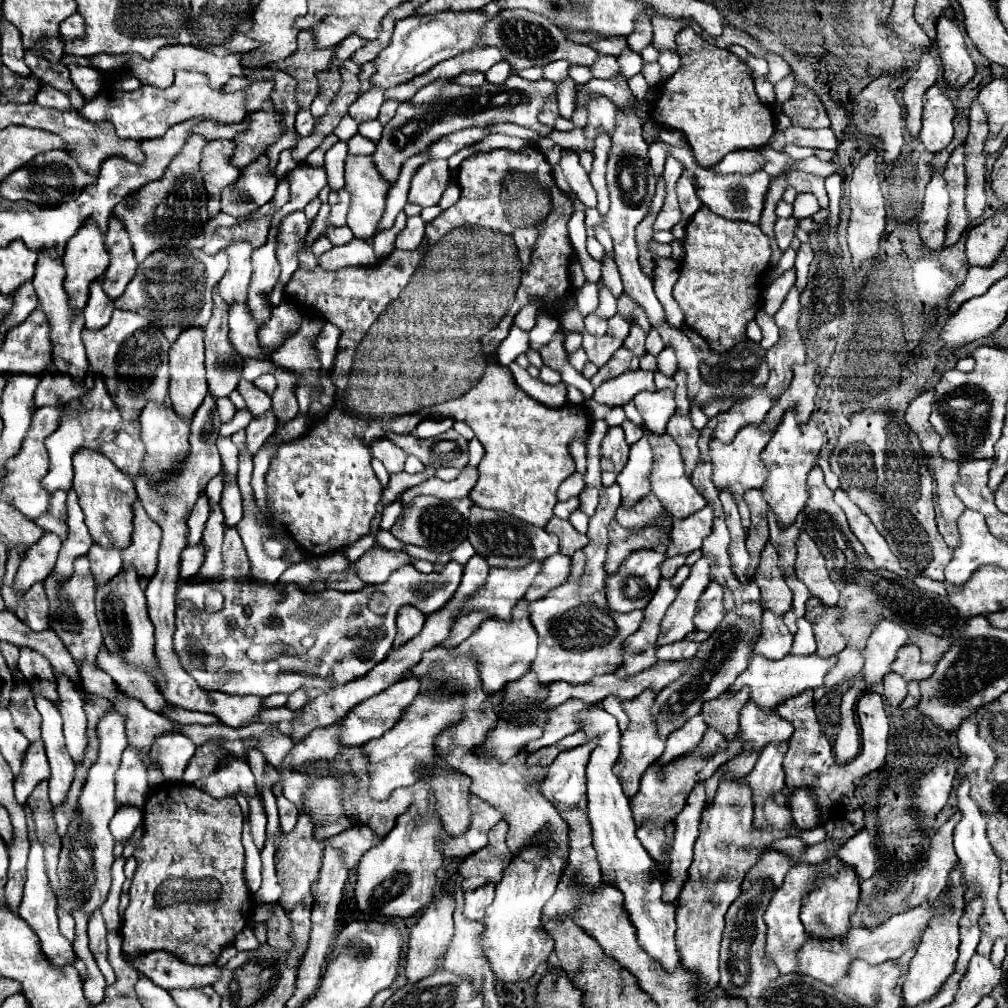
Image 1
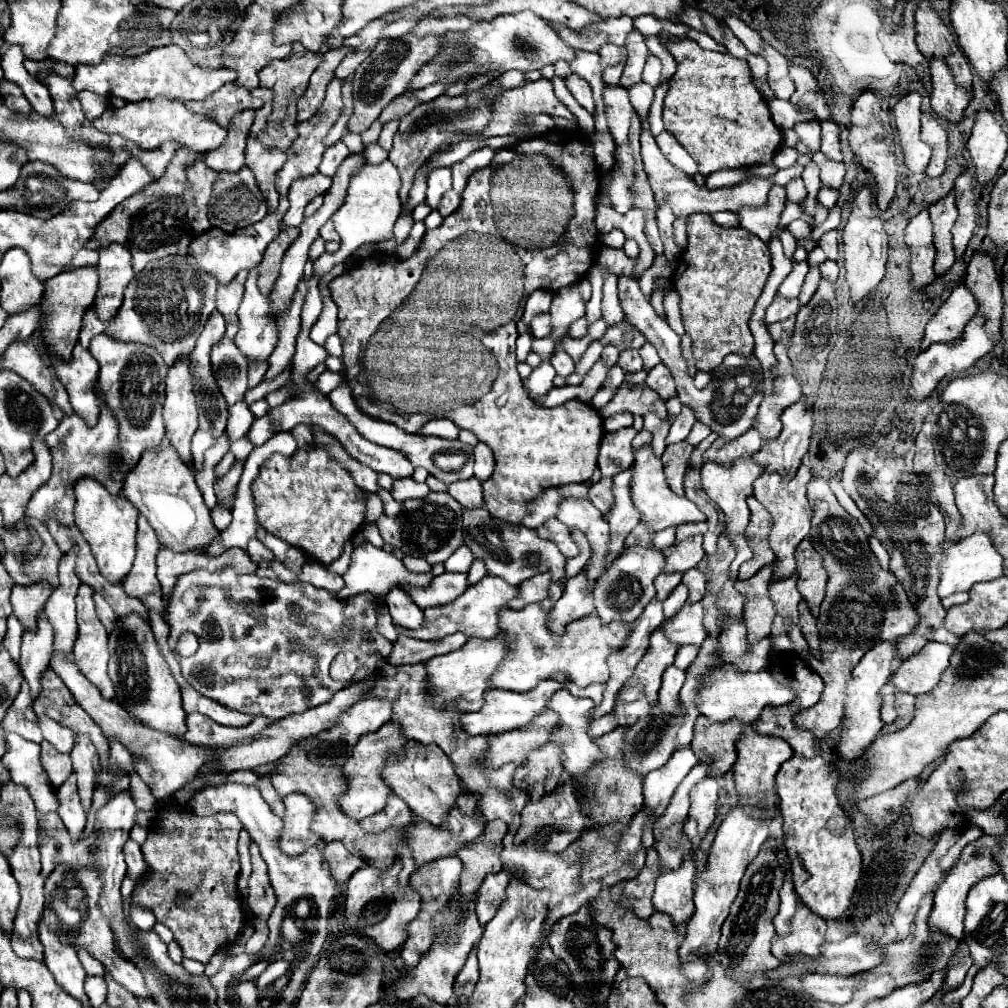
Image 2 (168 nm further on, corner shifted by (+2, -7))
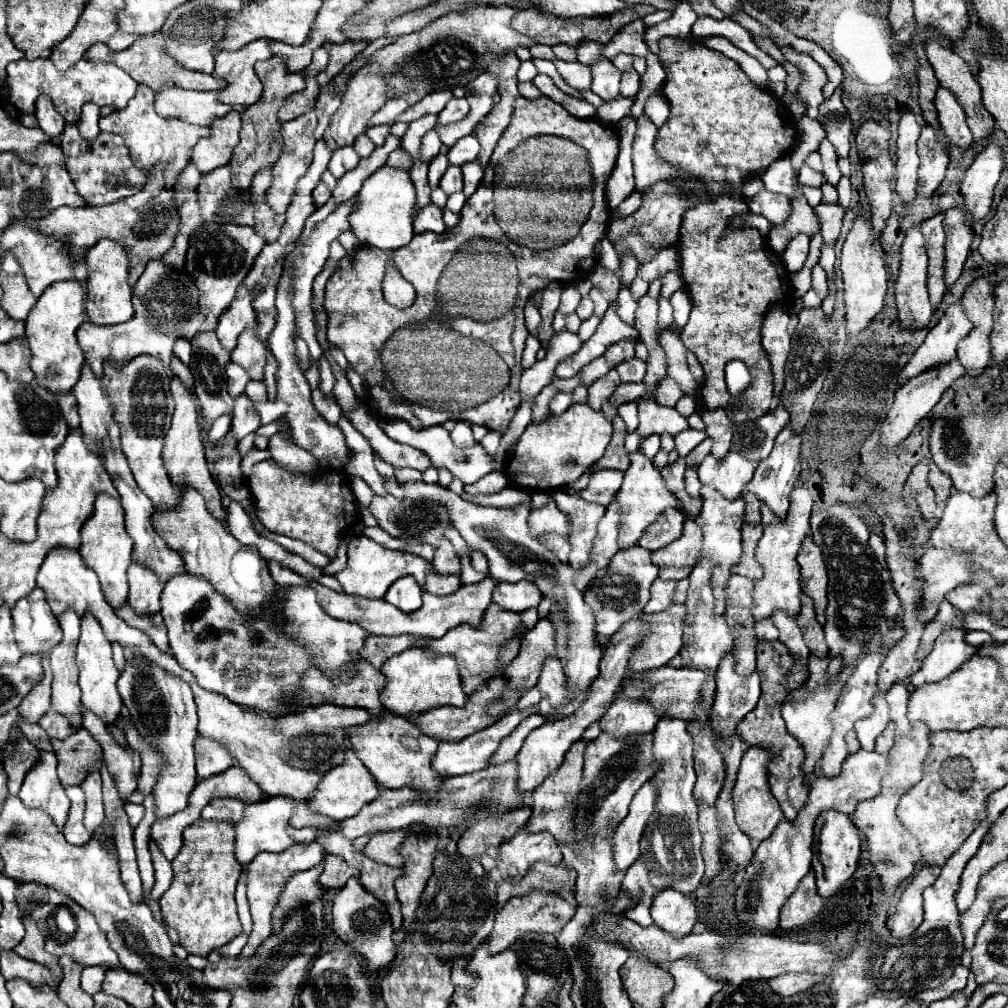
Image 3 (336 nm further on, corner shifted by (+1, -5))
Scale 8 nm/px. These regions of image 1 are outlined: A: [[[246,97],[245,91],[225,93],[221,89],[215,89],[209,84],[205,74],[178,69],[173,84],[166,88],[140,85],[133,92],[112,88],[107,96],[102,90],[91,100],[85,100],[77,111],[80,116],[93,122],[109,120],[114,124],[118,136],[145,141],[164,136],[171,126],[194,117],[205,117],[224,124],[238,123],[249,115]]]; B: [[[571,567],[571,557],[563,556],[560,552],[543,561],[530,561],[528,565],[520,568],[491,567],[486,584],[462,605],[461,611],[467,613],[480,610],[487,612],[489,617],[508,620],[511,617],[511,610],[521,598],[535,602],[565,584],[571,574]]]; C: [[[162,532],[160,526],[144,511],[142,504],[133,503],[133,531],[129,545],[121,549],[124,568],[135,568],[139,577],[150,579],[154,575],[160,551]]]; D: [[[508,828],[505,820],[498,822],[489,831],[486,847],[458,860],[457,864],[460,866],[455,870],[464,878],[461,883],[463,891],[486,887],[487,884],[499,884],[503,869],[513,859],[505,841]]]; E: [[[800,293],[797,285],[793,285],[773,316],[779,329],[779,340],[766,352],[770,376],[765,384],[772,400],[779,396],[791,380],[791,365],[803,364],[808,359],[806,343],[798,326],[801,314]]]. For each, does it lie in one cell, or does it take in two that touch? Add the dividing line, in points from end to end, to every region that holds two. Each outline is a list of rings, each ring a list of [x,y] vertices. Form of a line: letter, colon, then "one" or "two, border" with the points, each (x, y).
A: one
B: two, border (542, 561), (541, 569), (533, 580), (532, 585), (525, 592), (525, 597)
C: one
D: one
E: one

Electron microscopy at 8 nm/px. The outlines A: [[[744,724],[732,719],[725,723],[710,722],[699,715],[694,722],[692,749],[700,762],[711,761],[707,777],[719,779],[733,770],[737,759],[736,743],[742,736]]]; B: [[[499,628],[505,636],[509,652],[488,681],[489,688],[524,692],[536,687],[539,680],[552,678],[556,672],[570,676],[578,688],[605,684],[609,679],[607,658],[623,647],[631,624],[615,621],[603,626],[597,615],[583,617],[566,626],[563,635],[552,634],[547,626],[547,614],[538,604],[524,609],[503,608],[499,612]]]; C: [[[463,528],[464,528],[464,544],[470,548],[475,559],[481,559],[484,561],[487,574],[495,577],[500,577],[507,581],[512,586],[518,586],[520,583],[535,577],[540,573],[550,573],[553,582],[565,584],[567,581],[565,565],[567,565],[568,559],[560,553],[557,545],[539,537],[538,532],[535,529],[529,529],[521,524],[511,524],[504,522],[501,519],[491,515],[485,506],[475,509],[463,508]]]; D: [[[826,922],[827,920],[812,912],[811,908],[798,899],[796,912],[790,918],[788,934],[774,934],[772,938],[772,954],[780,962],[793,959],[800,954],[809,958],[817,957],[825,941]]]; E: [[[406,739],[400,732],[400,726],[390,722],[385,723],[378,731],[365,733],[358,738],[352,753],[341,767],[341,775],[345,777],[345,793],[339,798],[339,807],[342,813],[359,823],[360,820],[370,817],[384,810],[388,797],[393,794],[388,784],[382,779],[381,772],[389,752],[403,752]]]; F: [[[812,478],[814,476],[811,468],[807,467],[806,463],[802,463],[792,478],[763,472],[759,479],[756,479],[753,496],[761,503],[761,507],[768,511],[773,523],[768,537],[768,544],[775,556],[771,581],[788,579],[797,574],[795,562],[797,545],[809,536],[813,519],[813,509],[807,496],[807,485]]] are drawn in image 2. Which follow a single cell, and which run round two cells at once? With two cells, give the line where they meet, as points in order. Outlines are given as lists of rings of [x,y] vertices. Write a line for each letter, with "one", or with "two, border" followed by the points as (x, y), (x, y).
A: one
B: one
C: one
D: one
E: one
F: one

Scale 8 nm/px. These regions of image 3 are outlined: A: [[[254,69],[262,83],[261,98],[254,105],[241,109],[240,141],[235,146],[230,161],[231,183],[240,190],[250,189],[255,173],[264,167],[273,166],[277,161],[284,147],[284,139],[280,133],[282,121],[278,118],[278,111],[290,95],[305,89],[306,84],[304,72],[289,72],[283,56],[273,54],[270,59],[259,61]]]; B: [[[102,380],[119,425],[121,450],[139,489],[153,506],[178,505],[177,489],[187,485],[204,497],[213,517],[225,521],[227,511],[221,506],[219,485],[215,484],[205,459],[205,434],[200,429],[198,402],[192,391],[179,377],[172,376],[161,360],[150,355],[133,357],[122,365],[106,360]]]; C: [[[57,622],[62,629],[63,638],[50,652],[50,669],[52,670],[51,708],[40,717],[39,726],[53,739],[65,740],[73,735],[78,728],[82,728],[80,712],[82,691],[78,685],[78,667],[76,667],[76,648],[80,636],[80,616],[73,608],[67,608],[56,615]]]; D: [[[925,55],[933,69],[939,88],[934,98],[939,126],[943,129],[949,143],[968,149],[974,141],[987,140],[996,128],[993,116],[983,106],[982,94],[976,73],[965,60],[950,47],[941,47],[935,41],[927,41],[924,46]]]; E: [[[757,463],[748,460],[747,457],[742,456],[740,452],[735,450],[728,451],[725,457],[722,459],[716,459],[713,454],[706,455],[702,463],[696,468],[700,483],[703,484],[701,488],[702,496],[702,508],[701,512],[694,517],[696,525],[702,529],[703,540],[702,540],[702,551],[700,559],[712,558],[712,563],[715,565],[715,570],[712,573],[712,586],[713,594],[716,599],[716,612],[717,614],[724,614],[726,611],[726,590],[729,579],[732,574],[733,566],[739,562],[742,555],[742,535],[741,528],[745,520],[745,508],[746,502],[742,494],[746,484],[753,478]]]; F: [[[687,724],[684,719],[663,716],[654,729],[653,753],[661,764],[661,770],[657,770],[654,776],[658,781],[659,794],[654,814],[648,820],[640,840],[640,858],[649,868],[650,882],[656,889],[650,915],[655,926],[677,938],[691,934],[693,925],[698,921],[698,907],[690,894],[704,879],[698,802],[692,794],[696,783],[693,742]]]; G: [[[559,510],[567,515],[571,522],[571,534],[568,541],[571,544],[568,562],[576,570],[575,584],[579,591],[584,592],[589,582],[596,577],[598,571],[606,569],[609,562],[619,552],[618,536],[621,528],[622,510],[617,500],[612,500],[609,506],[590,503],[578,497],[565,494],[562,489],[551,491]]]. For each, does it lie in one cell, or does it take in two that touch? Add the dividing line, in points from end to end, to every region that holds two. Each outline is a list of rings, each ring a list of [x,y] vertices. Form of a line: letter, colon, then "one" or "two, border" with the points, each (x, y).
A: one
B: two, border (172, 376), (169, 392), (174, 407), (163, 438), (161, 456), (169, 480), (176, 489)
C: two, border (51, 708), (67, 717), (76, 729)
D: two, border (939, 86), (945, 86), (960, 104), (965, 114), (966, 124), (974, 140)
E: two, border (703, 485), (706, 483), (729, 499), (741, 496)
F: two, border (656, 892), (672, 887), (689, 895)
G: two, border (606, 506), (598, 521), (596, 536), (588, 560), (583, 568), (576, 570)

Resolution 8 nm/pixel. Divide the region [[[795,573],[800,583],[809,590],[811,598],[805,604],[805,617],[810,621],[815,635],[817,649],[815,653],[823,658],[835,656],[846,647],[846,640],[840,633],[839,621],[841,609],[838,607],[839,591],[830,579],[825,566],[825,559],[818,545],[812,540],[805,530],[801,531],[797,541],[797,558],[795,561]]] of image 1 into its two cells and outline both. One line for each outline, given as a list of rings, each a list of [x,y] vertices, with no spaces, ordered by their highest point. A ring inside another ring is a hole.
[[[805,530],[801,531],[797,541],[795,573],[811,597],[819,598],[825,606],[837,605],[840,594],[830,579],[824,555]]]
[[[811,597],[805,604],[805,617],[812,625],[818,656],[835,656],[846,647],[845,637],[839,629],[841,609],[838,605],[825,606],[819,598]]]

